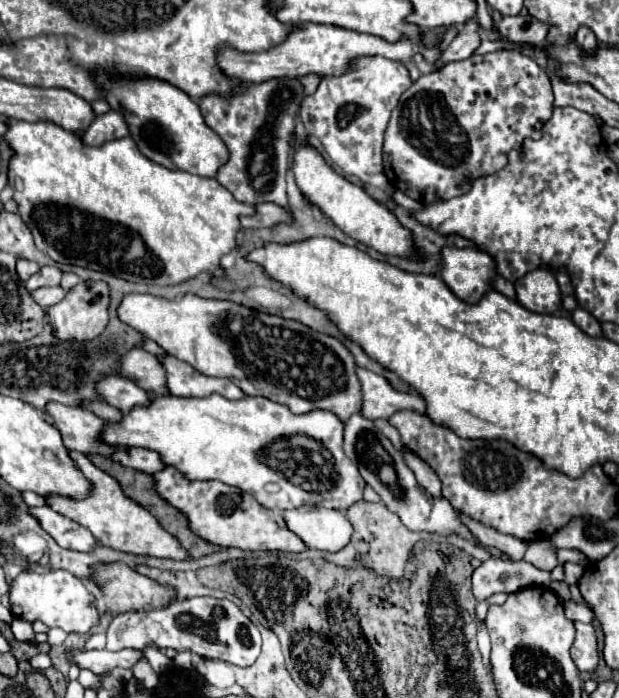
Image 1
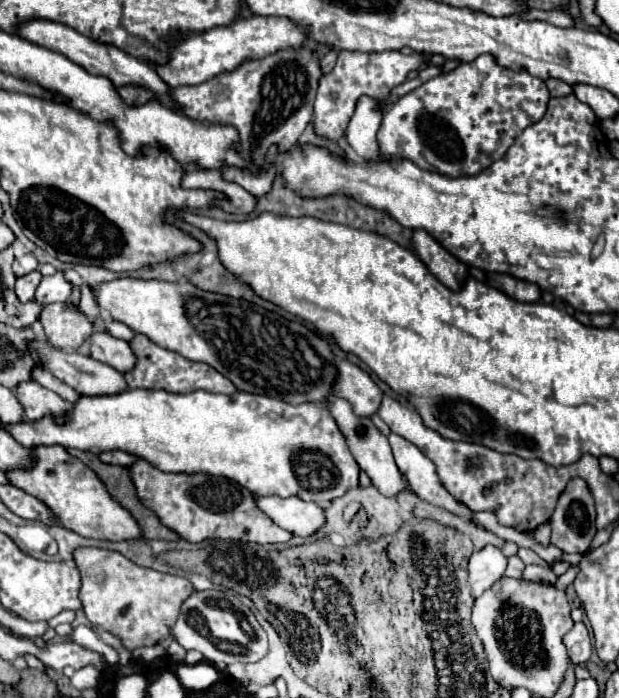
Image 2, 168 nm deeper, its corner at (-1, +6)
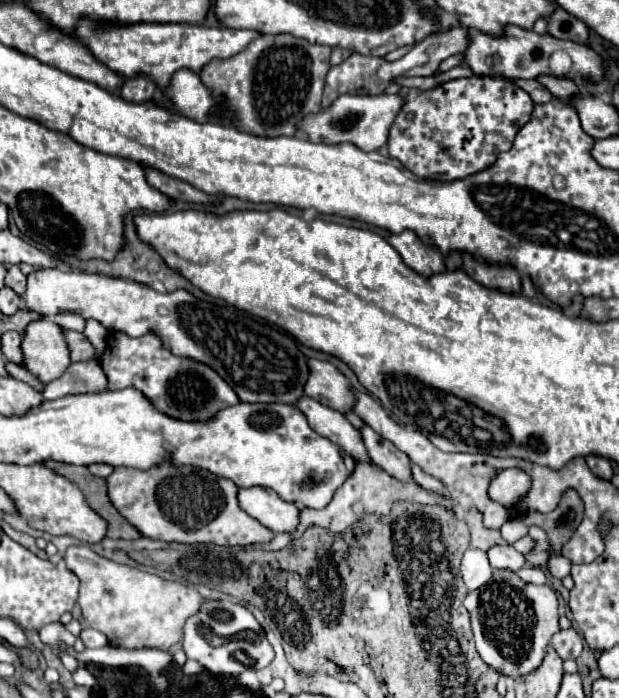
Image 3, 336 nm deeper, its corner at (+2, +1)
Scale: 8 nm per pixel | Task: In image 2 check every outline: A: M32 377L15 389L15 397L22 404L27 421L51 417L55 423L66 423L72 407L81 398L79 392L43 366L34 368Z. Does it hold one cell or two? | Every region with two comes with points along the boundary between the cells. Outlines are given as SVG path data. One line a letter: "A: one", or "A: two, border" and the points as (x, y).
A: two, border (32, 379), (53, 391), (74, 403)

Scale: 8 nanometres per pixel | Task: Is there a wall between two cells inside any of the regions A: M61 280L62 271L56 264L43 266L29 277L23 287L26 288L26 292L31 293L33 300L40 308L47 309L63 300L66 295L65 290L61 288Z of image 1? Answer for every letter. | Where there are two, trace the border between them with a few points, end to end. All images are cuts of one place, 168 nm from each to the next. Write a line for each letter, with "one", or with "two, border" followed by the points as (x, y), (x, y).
A: two, border (59, 285), (38, 287), (31, 293)

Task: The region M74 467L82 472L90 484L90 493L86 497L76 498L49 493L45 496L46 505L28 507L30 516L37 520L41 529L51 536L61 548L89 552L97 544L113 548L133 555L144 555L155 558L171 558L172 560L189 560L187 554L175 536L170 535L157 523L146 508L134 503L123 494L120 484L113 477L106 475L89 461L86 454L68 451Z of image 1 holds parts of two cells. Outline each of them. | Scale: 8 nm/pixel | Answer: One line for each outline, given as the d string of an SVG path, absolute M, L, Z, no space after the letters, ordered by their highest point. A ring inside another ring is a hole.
M69 450L68 454L70 460L74 462L74 467L77 467L78 471L81 471L82 476L85 476L89 482L90 493L82 498L49 493L45 496L46 506L77 522L83 528L87 528L97 543L102 544L103 547L155 558L192 559L192 556L189 556L187 551L178 543L177 538L165 531L161 524L157 523L157 519L154 519L153 515L146 511L146 508L125 497L117 480L99 470L89 461L86 454L74 450Z
M49 506L28 507L28 512L41 525L41 529L51 536L61 548L89 552L94 550L98 544L87 528L83 528L59 512L54 512Z

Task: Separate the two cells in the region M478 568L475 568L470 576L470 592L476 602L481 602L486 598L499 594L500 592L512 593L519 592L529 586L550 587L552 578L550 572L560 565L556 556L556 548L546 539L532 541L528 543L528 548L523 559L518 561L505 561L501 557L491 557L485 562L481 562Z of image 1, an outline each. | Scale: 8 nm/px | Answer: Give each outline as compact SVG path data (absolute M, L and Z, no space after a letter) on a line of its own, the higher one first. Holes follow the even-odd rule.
M546 539L528 543L528 548L522 559L525 563L533 565L534 568L552 572L560 565L556 556L556 548Z
M491 557L481 562L470 576L470 592L476 602L500 592L519 592L529 586L550 587L550 573L533 565L518 561L505 561L501 557Z

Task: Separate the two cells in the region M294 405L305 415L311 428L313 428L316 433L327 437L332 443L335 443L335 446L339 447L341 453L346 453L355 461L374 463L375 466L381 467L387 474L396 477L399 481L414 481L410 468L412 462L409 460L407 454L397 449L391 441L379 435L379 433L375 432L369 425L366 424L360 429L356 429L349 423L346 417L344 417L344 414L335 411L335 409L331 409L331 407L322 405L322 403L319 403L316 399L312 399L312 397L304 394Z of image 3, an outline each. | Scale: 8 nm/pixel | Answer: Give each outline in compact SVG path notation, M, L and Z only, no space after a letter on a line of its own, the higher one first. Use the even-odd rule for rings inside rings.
M304 394L294 405L305 415L311 428L335 443L341 453L346 453L355 461L370 462L361 434L344 414Z
M367 424L358 431L365 444L365 450L369 454L370 463L381 467L387 474L396 477L399 481L414 481L410 468L412 462L407 454L397 449L391 441L379 435Z

